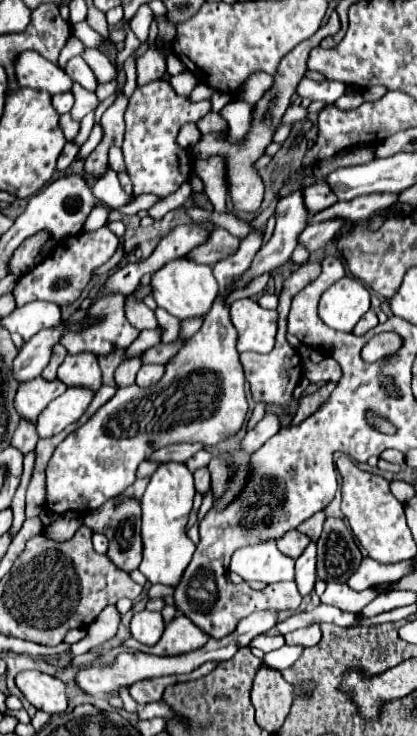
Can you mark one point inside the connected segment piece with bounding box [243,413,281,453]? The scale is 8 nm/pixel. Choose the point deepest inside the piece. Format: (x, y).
(270, 424)

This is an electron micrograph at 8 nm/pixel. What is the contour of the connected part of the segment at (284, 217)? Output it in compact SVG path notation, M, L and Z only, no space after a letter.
M291 191L289 195L281 197L275 209L275 231L267 243L261 245L257 251L249 271L237 281L237 287L245 287L249 279L255 279L261 273L275 271L287 259L291 257L295 249L295 239L299 237L299 231L307 227L307 207L303 201L303 191Z

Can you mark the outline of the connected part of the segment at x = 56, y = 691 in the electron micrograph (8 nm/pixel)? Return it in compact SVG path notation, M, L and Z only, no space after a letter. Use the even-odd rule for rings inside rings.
M21 671L15 677L15 685L35 709L47 713L65 713L67 695L61 679L41 671Z

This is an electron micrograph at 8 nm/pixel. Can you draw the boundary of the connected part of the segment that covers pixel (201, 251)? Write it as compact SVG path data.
M215 227L211 231L209 241L203 243L203 247L195 247L195 251L191 251L187 257L195 259L197 263L215 265L215 263L227 259L229 255L233 255L239 249L239 243L241 243L241 239L231 235L227 229Z

